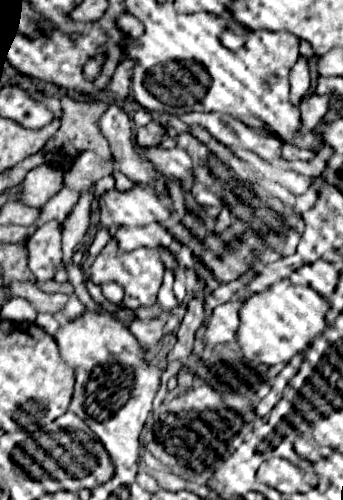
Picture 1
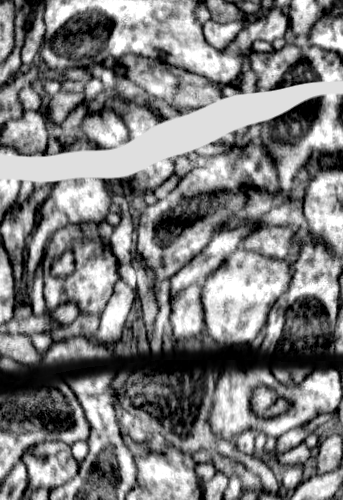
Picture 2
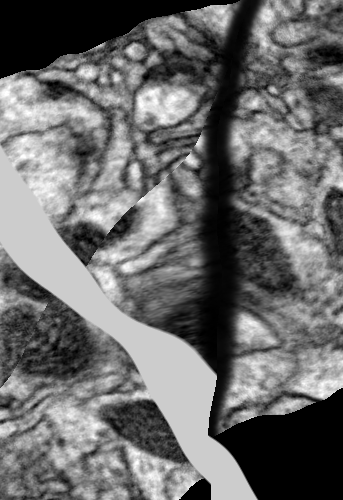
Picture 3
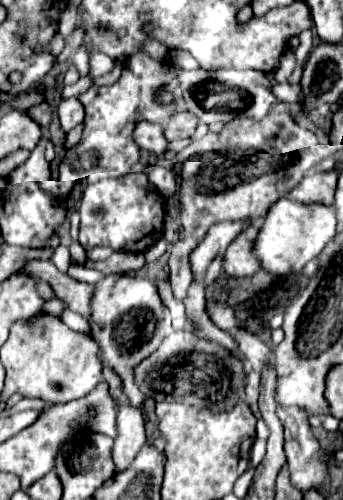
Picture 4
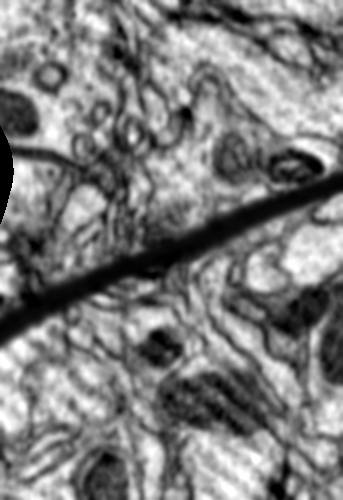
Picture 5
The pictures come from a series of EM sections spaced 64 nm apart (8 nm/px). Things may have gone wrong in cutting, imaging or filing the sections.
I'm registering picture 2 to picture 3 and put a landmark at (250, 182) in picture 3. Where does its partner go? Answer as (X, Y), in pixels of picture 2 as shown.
(141, 191)

